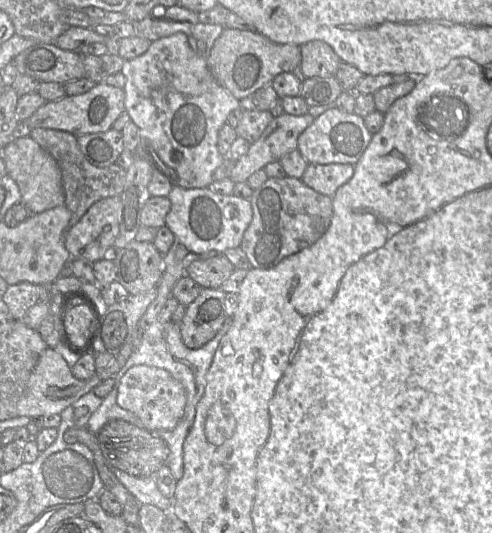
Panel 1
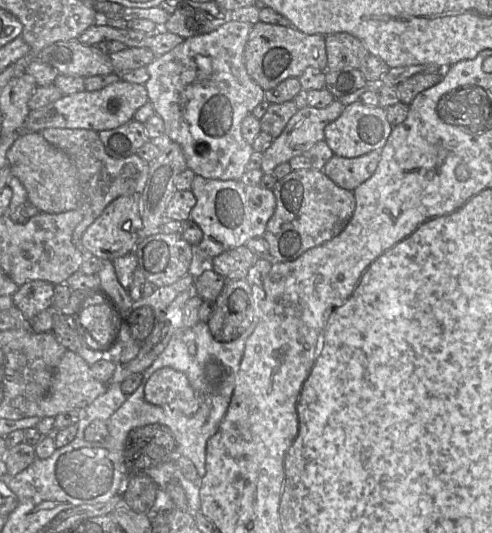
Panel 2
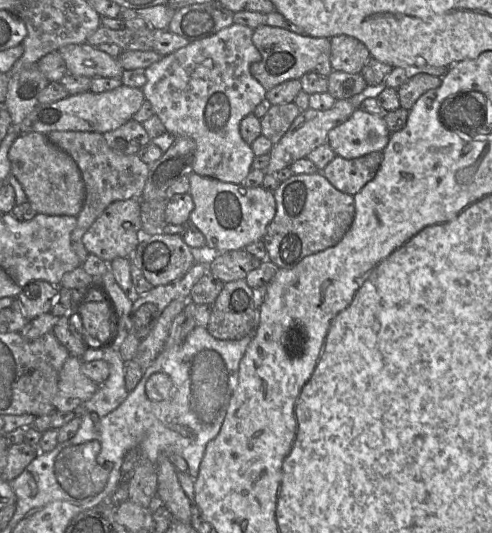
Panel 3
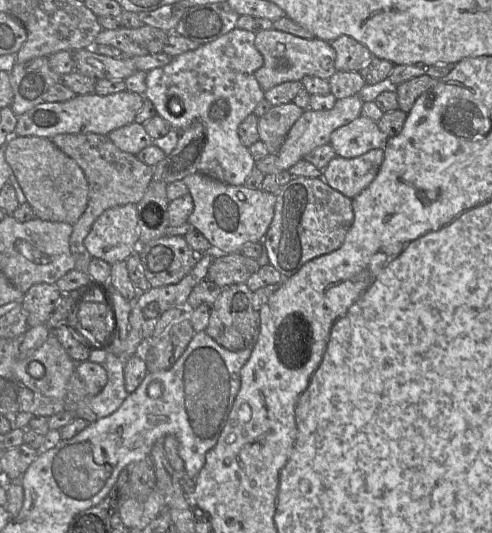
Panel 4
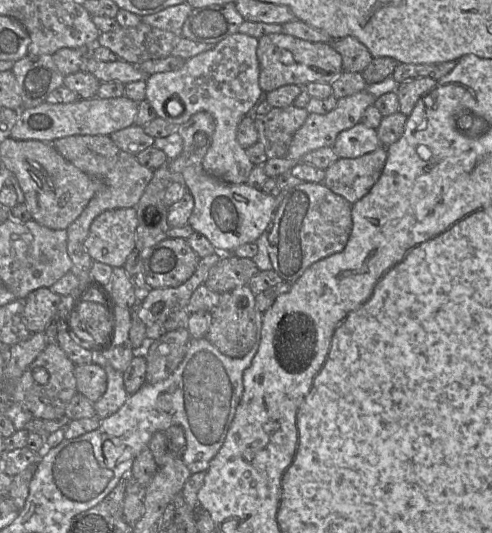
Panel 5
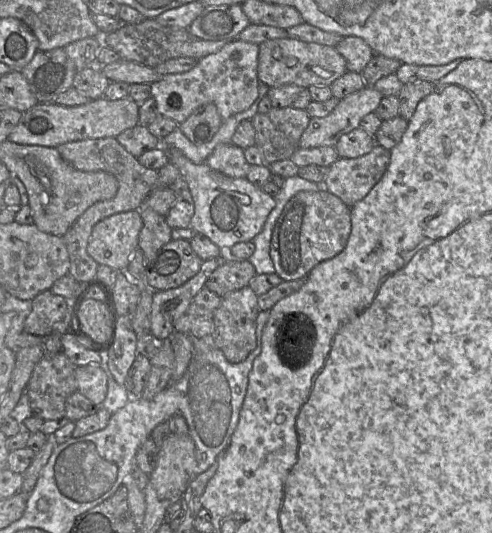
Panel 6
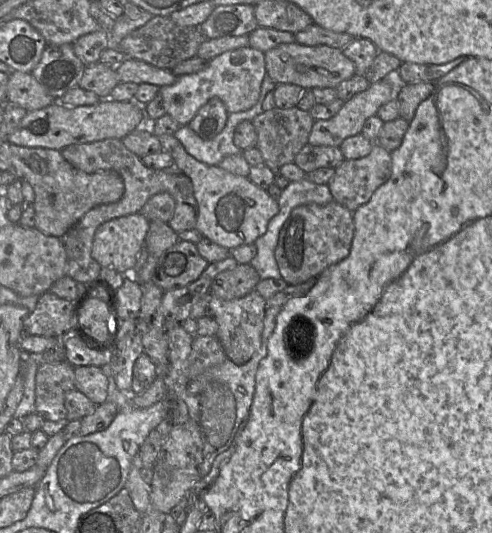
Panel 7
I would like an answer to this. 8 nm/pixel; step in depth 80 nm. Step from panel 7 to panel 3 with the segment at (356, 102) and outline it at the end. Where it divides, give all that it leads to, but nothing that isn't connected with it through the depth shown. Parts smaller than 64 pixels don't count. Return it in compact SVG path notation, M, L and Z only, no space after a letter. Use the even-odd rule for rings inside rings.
M336 100L334 105L327 110L315 110L307 108L300 112L294 119L288 131L273 145L268 153L270 162L265 170L266 173L275 174L277 171L290 167L295 161L306 156L318 146L328 144L328 133L331 129L345 122L355 111L356 107L348 100Z

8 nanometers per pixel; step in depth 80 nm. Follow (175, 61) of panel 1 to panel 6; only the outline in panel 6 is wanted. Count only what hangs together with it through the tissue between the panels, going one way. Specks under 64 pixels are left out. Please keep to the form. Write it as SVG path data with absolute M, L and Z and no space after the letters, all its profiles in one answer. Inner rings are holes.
M238 38L230 39L219 51L199 59L191 70L183 73L162 75L158 81L150 84L151 97L156 101L159 115L180 124L196 109L209 103L217 107L223 120L247 110L259 95L258 54L258 44L245 42ZM233 143L218 145L206 160L212 169L234 178L246 178L250 169L244 149Z

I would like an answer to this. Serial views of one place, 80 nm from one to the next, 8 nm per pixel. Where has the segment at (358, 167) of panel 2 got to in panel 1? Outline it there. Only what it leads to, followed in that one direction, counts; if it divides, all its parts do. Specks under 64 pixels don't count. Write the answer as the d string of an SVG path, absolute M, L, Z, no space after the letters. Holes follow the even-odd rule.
M309 163L301 180L315 191L332 197L353 173L354 165L348 163Z

